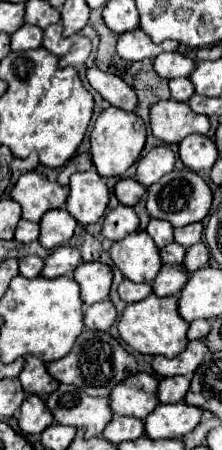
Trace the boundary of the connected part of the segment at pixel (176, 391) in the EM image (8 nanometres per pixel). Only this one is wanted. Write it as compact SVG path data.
M164 377L158 381L158 401L160 403L178 403L184 399L190 381L186 377Z

